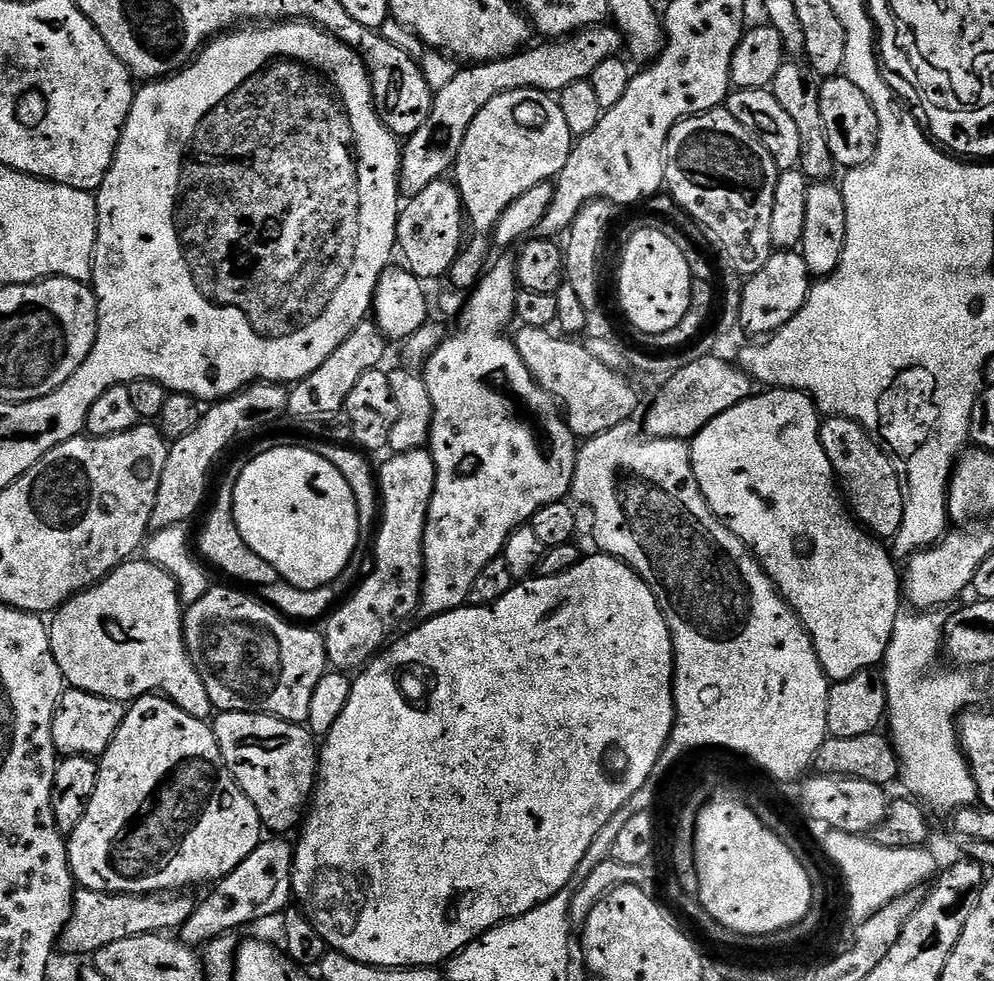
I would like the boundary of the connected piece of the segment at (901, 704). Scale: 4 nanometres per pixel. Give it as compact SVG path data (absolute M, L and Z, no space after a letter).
M908 610L894 622L894 634L890 646L884 655L882 675L884 689L888 695L886 728L890 733L892 746L900 760L899 779L909 788L911 795L925 805L933 804L947 814L956 809L977 803L976 783L964 749L960 746L958 735L958 717L961 712L971 709L976 700L976 684L967 676L967 671L955 667L940 668L939 656L942 656L944 626L946 616L940 610Z

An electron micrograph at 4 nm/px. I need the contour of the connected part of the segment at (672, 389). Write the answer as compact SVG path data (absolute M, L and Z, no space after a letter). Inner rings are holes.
M704 356L701 360L692 360L685 368L680 368L660 388L660 393L652 400L648 413L644 416L644 428L649 437L661 440L691 441L692 437L698 435L705 426L709 424L718 414L722 414L738 402L747 400L754 392L754 381L743 368L735 363L727 364L716 356Z

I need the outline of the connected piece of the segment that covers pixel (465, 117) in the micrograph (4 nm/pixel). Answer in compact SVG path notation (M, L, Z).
M593 26L585 28L567 38L552 38L547 42L540 42L537 48L525 47L523 50L507 56L504 60L489 60L476 62L471 66L459 69L457 75L446 83L442 89L434 92L432 97L432 113L430 118L414 135L403 141L400 154L400 190L405 197L411 198L422 194L430 182L445 179L453 171L458 154L462 150L462 142L466 138L466 130L470 130L470 122L494 97L503 92L513 92L523 88L533 88L539 92L558 94L566 90L574 82L582 82L592 77L594 70L602 66L612 56L620 56L622 52L622 37L620 29L615 26Z

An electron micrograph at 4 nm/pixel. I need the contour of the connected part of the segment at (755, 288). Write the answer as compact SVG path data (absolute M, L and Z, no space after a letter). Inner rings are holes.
M776 250L758 270L758 274L747 277L744 286L744 297L740 303L739 327L753 332L753 337L764 338L777 332L802 306L808 297L810 287L810 273L803 256L796 250Z

